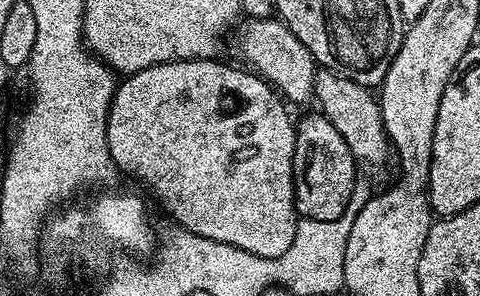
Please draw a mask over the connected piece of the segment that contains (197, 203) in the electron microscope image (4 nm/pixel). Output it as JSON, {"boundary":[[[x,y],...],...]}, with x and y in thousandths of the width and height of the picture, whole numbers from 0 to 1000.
{"boundary":[[[450,196],[367,199],[360,213],[315,220],[279,253],[254,264],[246,277],[244,304],[235,311],[235,348],[227,361],[223,395],[227,524],[246,581],[271,578],[298,628],[310,632],[313,652],[360,723],[360,740],[369,750],[363,757],[375,777],[431,801],[440,814],[456,814],[465,828],[490,828],[515,855],[531,855],[531,868],[579,875],[583,861],[598,855],[598,841],[606,841],[623,736],[610,635],[610,520],[619,500],[619,432],[613,405],[602,405],[604,365],[590,345],[588,324],[542,253],[519,233],[500,240],[494,226],[475,226],[469,213],[452,209]]]}

